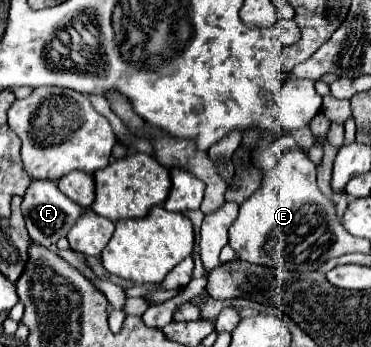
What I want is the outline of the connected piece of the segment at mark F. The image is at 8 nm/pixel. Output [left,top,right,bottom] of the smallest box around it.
[22,180,86,250]

